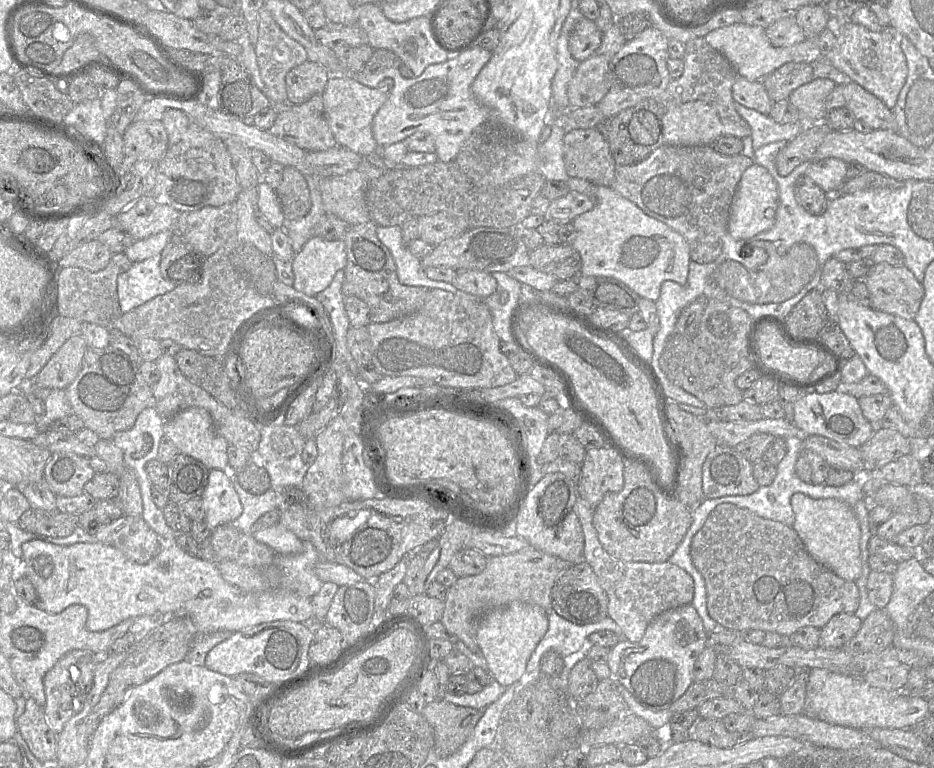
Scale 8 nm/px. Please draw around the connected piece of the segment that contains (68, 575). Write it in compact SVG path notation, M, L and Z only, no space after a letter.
M160 538L160 549L158 553L149 562L145 564L138 564L128 557L116 547L97 541L96 543L75 543L73 545L57 545L43 540L30 540L22 544L23 551L23 574L29 578L33 584L38 600L36 606L41 610L44 610L50 614L59 614L64 611L68 606L73 604L84 605L88 609L88 619L86 627L92 632L100 632L110 629L122 621L128 618L139 619L139 627L148 627L148 624L152 624L153 616L171 615L171 617L186 617L189 618L197 628L198 633L211 633L220 630L230 630L233 632L241 631L247 627L254 625L273 622L273 621L293 621L293 622L310 622L313 620L313 608L311 604L311 598L305 598L295 594L292 591L287 590L273 590L263 593L249 593L240 590L238 587L228 583L222 577L217 564L215 562L207 561L199 558L198 556L192 556L185 552L173 541L165 541L164 538Z

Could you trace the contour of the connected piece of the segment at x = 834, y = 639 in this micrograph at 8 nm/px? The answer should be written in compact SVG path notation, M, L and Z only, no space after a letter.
M839 613L820 629L819 646L836 649L845 646L856 636L863 621L855 614Z

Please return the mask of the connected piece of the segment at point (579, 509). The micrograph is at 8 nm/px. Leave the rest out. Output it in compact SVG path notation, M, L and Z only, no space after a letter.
M578 496L575 512L583 535L583 560L593 569L608 597L608 616L621 628L623 638L639 642L649 623L661 613L689 605L694 597L693 578L682 568L669 561L660 563L626 562L612 557L602 547L593 525L593 508Z

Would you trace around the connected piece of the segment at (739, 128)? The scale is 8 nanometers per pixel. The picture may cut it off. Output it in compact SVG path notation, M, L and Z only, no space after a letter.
M695 37L690 40L685 45L685 53L683 57L684 61L684 71L682 75L675 79L671 80L666 89L656 98L647 98L647 99L656 99L667 111L668 108L672 108L679 104L683 104L691 101L703 101L712 106L721 121L722 124L722 136L735 136L737 138L744 138L751 135L751 128L747 121L743 119L735 109L734 99L732 96L732 87L737 78L737 73L729 61L717 50L711 47L705 40L704 37Z

